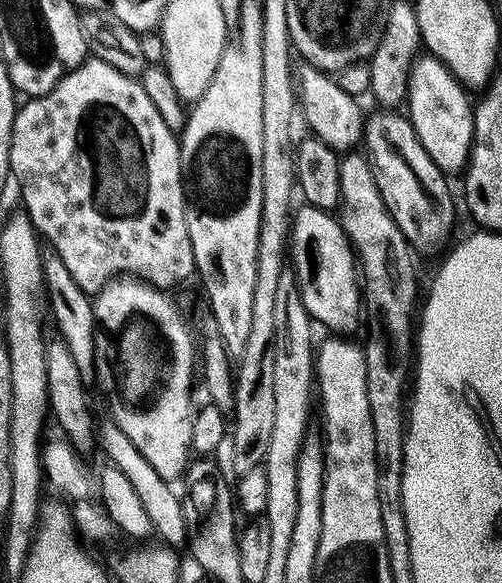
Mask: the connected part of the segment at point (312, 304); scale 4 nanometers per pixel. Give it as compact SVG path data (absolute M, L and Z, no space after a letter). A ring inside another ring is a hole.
M300 205L299 210L297 209L294 211L294 214L291 218L290 223L290 233L289 233L289 258L291 263L291 268L295 271L295 277L297 279L298 284L298 290L300 290L300 295L303 296L303 308L307 311L309 314L310 319L314 323L320 324L322 322L325 326L330 326L330 331L333 332L340 332L342 335L349 336L352 334L349 334L352 332L353 329L357 326L357 302L359 306L359 297L361 294L361 286L359 283L359 270L357 267L357 259L356 254L354 252L353 247L351 247L351 243L348 240L340 221L333 217L328 211L317 209L314 206L306 206L306 205Z

